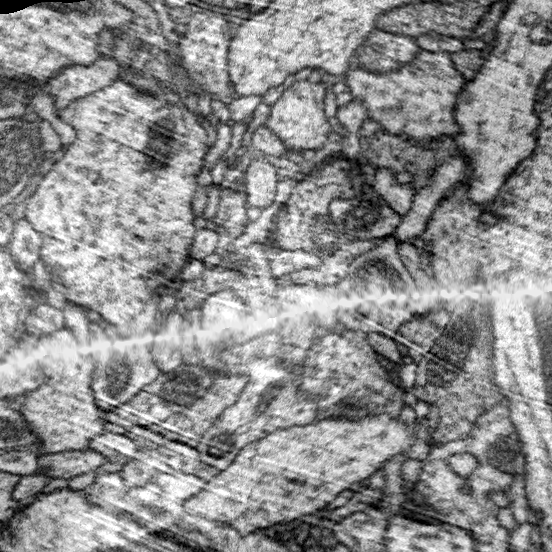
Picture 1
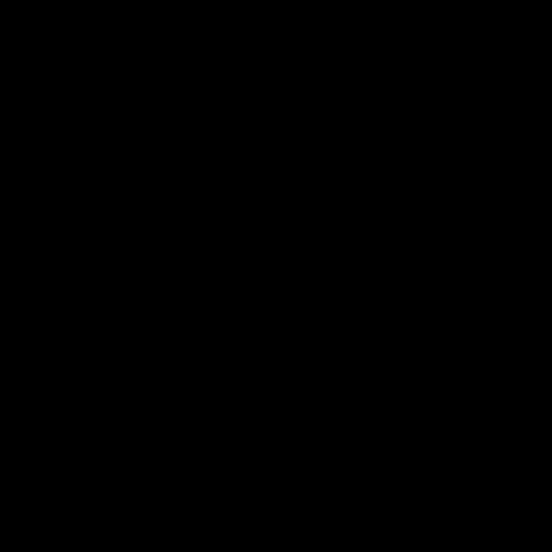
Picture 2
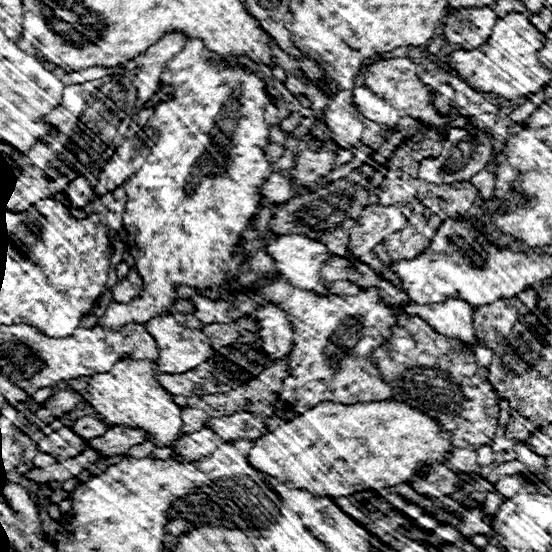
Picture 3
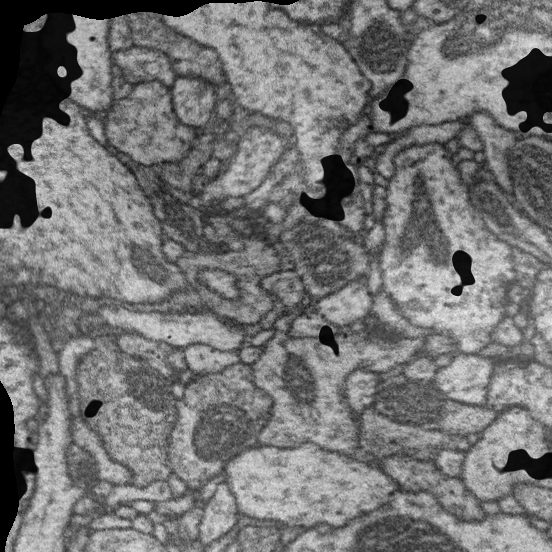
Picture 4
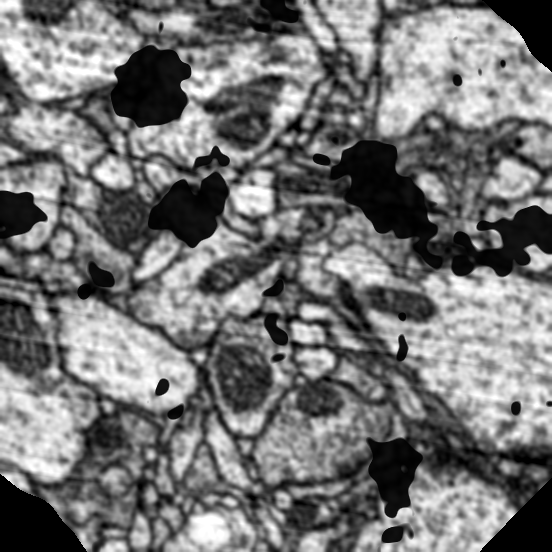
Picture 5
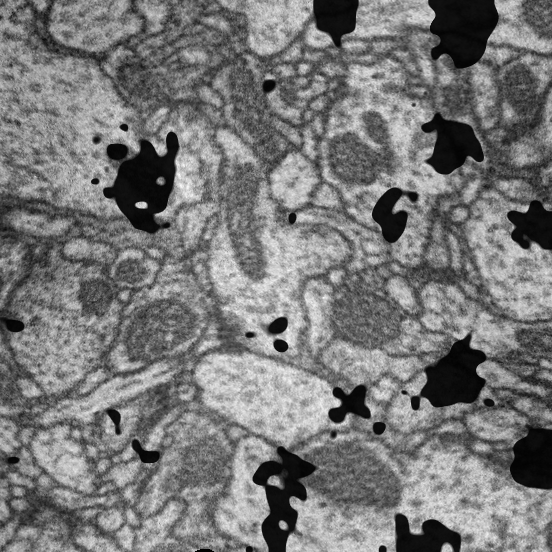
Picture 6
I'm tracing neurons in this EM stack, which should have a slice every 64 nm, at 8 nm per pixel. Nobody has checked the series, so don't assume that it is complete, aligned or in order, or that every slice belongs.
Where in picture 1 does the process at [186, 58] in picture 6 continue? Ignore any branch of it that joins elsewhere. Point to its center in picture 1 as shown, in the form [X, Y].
[300, 114]

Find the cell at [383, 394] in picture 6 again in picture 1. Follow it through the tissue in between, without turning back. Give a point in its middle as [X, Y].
[118, 449]

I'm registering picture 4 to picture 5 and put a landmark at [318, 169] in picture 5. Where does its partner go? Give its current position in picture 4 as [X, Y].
[336, 235]

